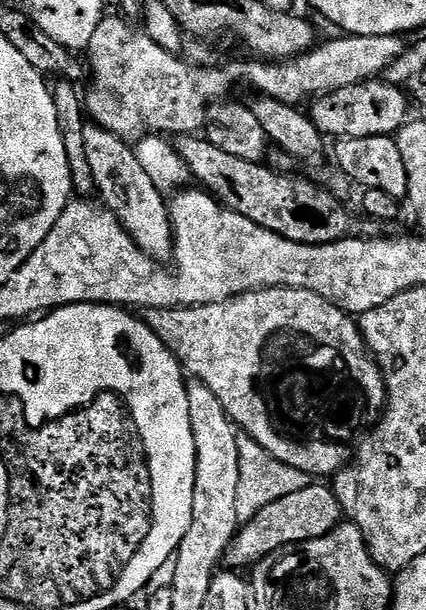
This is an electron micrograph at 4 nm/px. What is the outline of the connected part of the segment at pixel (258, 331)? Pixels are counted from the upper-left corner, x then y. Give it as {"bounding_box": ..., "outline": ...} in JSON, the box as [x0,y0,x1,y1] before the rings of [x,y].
{"bounding_box":[146,288,384,476],"outline":[[[270,288],[257,290],[251,294],[237,294],[235,298],[206,304],[205,306],[174,306],[167,310],[149,310],[146,314],[148,326],[166,344],[166,348],[176,357],[185,375],[202,380],[222,404],[229,418],[243,433],[249,434],[270,456],[298,468],[310,476],[328,474],[335,476],[348,465],[345,458],[340,458],[340,450],[312,450],[312,446],[290,446],[283,439],[272,434],[264,419],[264,407],[260,398],[253,393],[252,377],[257,370],[257,351],[264,334],[277,328],[295,328],[307,331],[307,334],[320,338],[320,342],[332,342],[344,350],[348,366],[352,366],[355,375],[351,381],[372,398],[372,406],[384,409],[384,374],[378,368],[375,358],[360,335],[357,319],[345,314],[334,304],[322,300],[314,292],[298,288]]]}

